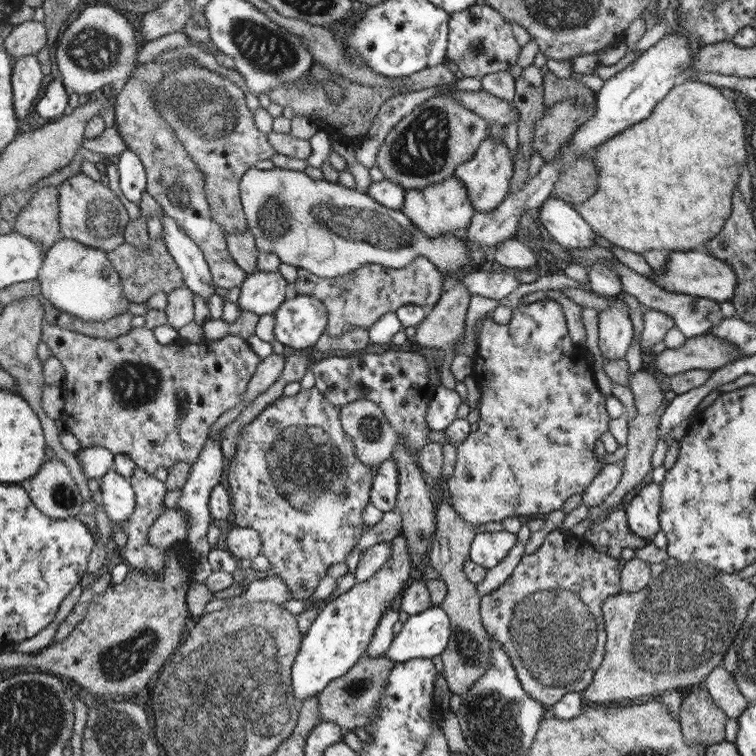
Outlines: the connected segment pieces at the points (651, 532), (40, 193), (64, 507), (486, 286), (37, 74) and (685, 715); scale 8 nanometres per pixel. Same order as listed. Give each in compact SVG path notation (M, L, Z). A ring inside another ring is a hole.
M645 484L639 488L639 494L623 510L627 514L627 524L633 534L641 538L655 538L661 532L659 512L661 512L661 486Z
M51 184L39 188L27 206L17 214L13 232L29 236L45 246L53 246L61 240L59 230L59 186Z
M51 458L45 460L45 468L27 482L27 494L31 502L53 520L73 518L81 508L81 496L67 472L67 468Z
M417 258L413 264L407 264L405 268L387 268L383 264L365 264L357 270L337 276L337 278L321 278L317 274L311 274L305 268L297 268L297 278L293 282L297 294L311 294L319 298L329 314L329 326L327 336L339 338L345 332L351 332L355 326L365 326L369 330L383 314L397 312L405 306L435 306L441 296L449 290L449 286L461 286L471 296L483 296L489 300L501 300L507 294L511 294L519 282L515 280L519 272L507 272L507 270L495 270L495 272L481 272L481 270L467 270L461 276L455 276L453 280L443 276L433 262L427 258Z
M35 54L15 58L15 68L11 70L11 86L13 86L15 116L19 118L21 124L23 124L23 118L25 118L29 106L33 104L33 100L39 94L43 78L45 76L41 74Z
M707 690L691 692L685 696L679 714L681 732L685 736L685 746L705 746L705 750L713 744L725 740L725 724L727 716L719 710Z

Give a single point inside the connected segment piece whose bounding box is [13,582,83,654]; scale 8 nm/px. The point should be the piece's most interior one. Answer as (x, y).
(41, 642)

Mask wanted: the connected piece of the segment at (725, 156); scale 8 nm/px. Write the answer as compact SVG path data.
M681 80L677 82L667 96L653 108L653 112L649 112L649 116L629 128L625 128L621 134L613 136L611 140L607 140L605 144L601 144L595 152L595 162L599 168L599 186L595 190L595 194L585 200L583 204L571 206L573 210L577 210L581 214L581 218L605 240L609 240L611 244L615 244L617 248L629 250L633 254L643 254L649 250L659 250L661 254L671 254L671 252L691 252L695 246L701 246L709 240L713 240L721 228L725 226L727 218L733 212L733 194L737 190L737 178L739 178L739 166L747 166L747 152L745 152L745 138L743 138L743 120L737 112L735 100L727 100L725 94L719 88L713 88L709 84L703 84L701 80Z

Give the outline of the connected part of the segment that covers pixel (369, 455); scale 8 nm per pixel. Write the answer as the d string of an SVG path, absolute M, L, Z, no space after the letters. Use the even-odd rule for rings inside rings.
M355 400L347 406L343 406L339 410L341 416L341 426L345 430L345 434L353 440L355 444L355 452L357 452L357 460L361 460L361 464L365 464L367 468L385 464L385 460L389 460L393 456L393 448L397 446L397 432L393 430L393 426L389 424L387 416L381 412L379 406L375 406L369 400Z

